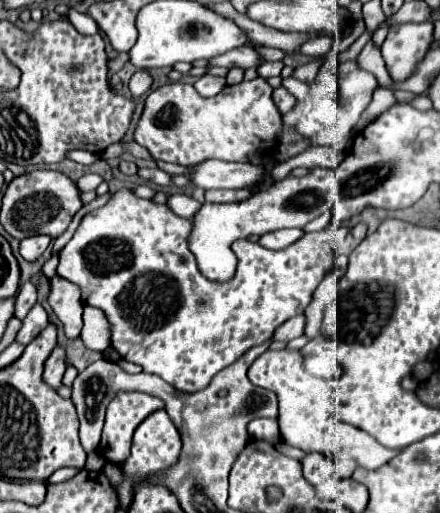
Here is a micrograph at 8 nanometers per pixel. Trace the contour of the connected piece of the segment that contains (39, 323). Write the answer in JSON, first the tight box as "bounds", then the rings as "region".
{"bounds":[17,304,47,342],"region":[[[35,304],[27,318],[23,320],[23,328],[17,334],[17,342],[31,342],[37,338],[37,334],[47,326],[47,312],[41,304]]]}

